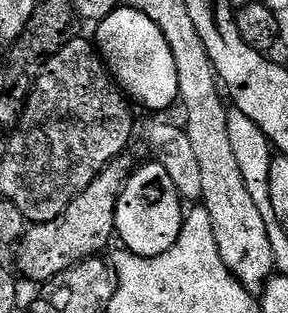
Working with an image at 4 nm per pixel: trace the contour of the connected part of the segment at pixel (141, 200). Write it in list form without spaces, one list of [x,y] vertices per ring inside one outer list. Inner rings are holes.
[[[148,161],[136,168],[130,174],[129,180],[123,185],[123,193],[117,202],[115,209],[115,225],[117,226],[115,235],[119,240],[120,246],[126,251],[135,253],[139,257],[159,257],[163,253],[167,253],[172,246],[176,245],[183,234],[183,200],[181,195],[175,189],[175,181],[171,181],[167,169],[163,169],[163,165],[159,165],[155,161]]]

